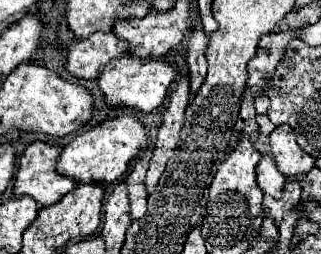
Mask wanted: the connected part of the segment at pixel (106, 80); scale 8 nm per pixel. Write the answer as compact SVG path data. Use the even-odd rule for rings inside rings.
M127 55L121 59L113 59L109 61L99 75L99 89L105 93L105 99L111 107L135 107L139 111L153 111L157 109L165 97L167 91L171 87L171 83L175 81L175 77L179 77L179 69L165 61L165 59L139 59L135 55Z

